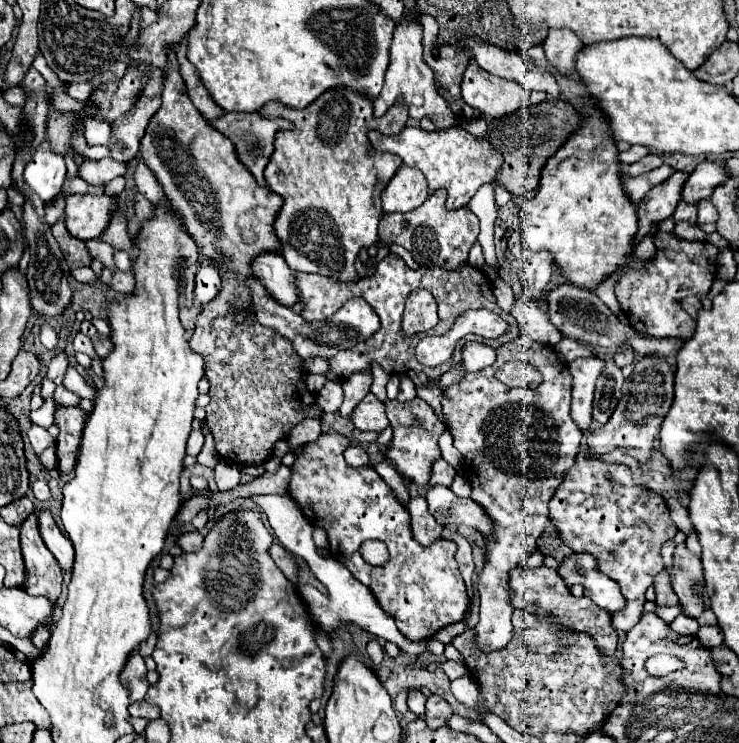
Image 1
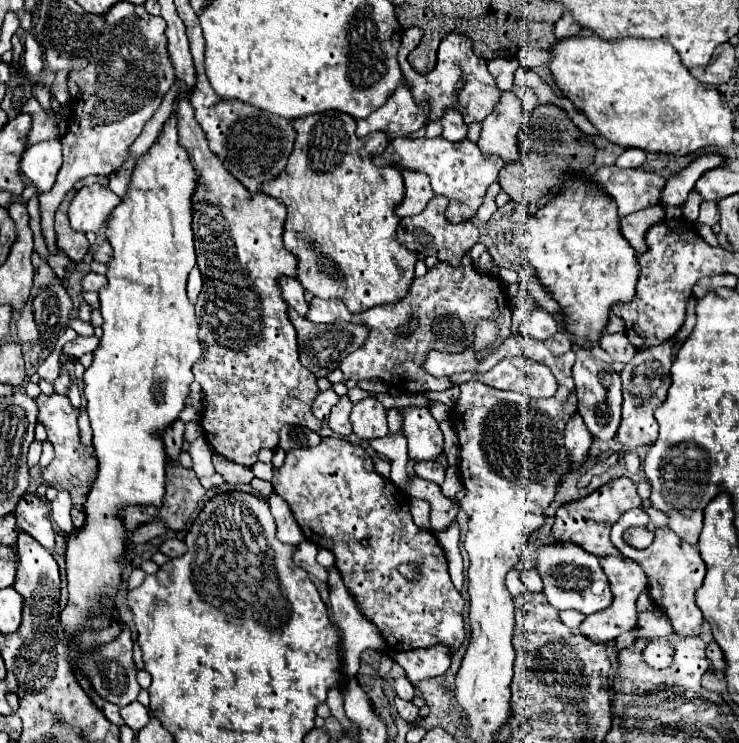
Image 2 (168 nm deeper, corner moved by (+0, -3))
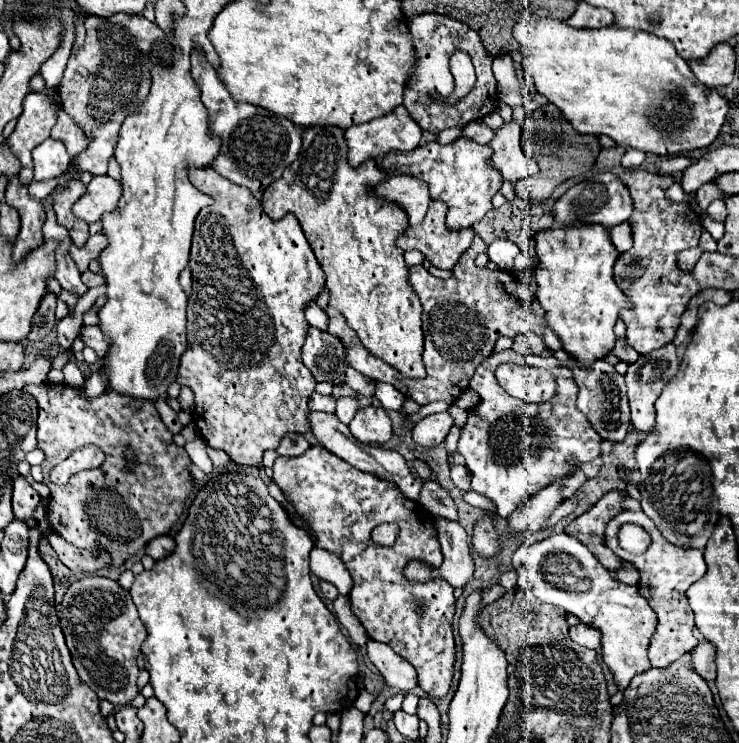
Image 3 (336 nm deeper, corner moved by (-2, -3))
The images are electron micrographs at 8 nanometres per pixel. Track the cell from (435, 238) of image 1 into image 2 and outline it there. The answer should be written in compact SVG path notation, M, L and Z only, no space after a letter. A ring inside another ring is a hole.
M434 196L430 200L430 204L424 208L424 212L412 216L412 218L402 218L396 230L396 238L400 244L404 244L406 248L414 250L414 252L422 252L426 256L436 256L442 262L448 262L450 266L458 266L462 256L478 242L480 232L478 228L466 220L460 224L450 224L444 216L444 210L448 206L448 200L444 196Z

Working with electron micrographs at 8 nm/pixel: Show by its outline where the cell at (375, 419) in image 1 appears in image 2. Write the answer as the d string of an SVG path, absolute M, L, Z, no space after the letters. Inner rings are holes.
M364 398L360 400L350 414L352 428L356 436L362 436L362 440L368 438L382 438L388 434L388 422L386 422L386 408L376 398Z

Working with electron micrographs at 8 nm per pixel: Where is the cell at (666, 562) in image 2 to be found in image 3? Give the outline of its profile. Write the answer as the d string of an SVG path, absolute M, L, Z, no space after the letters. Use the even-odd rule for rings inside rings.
M622 510L620 514L616 514L608 526L606 526L606 546L622 560L632 562L638 570L640 570L640 594L648 600L648 604L654 608L656 616L658 616L658 624L648 648L648 656L654 668L664 668L668 664L672 664L674 660L678 660L682 654L692 652L692 648L698 644L698 640L694 638L694 612L688 604L686 598L686 590L704 576L706 572L706 564L704 564L704 556L702 550L684 550L678 548L674 544L668 544L664 540L664 536L660 536L658 528L654 526L654 522L644 514L644 512L630 512L630 510ZM624 524L636 524L642 526L648 534L652 544L648 546L646 552L642 554L630 554L626 550L620 548L618 544L618 530Z

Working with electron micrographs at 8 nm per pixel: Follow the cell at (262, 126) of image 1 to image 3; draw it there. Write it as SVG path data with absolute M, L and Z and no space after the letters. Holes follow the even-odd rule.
M200 50L192 54L192 78L200 86L202 102L210 116L208 128L214 136L222 138L222 150L220 156L214 160L212 168L222 178L248 188L254 194L254 198L260 200L264 188L278 180L284 168L288 168L296 160L302 146L302 130L274 112L234 100L232 94L218 80L214 68L200 54Z

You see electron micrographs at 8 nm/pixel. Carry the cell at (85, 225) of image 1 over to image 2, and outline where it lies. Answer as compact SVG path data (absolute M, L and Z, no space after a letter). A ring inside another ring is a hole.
M92 184L84 186L76 192L68 218L70 226L78 232L98 232L106 226L106 220L110 220L110 212L120 204L122 200L106 186Z

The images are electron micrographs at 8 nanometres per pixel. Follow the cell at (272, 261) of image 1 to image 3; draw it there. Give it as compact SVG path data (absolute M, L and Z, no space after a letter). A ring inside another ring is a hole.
M314 302L306 308L306 320L310 322L310 326L314 326L314 328L318 328L318 330L328 330L328 316L326 316L326 312L324 310L320 310Z

